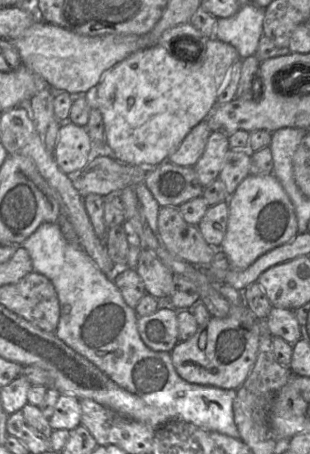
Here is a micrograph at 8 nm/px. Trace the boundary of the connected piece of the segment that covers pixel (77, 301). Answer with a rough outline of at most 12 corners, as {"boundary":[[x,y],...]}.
{"boundary":[[58,223],[20,246],[59,339],[148,404],[240,438],[236,390],[189,383]]}

